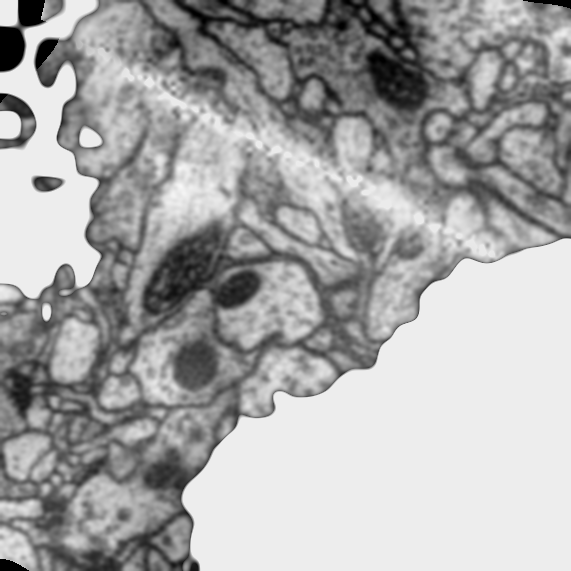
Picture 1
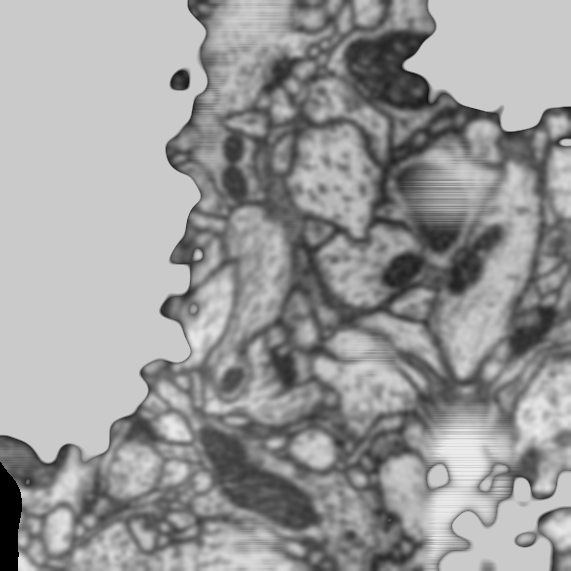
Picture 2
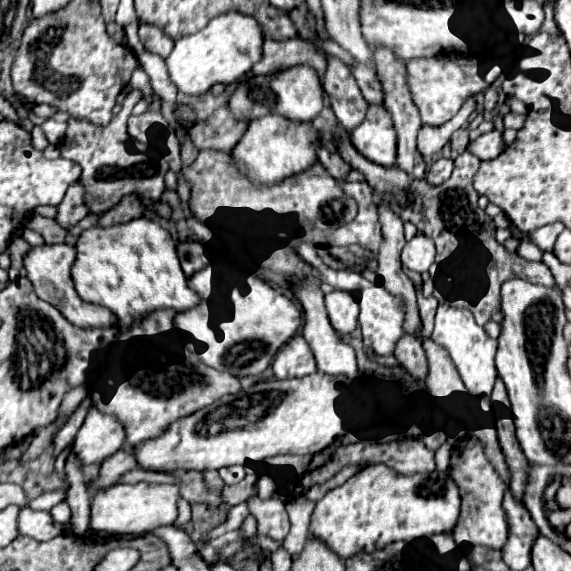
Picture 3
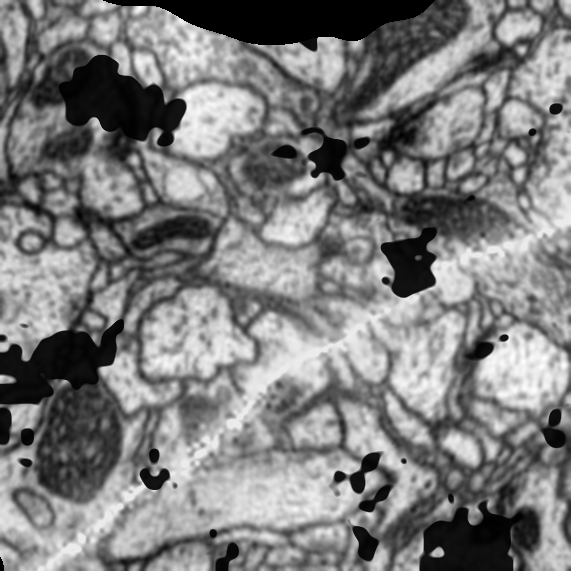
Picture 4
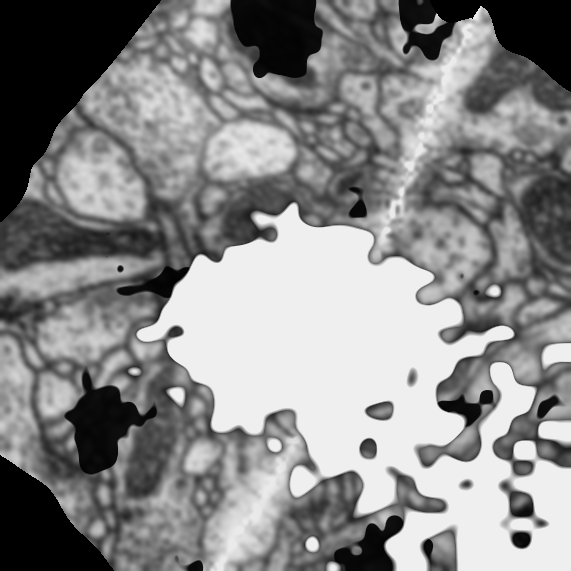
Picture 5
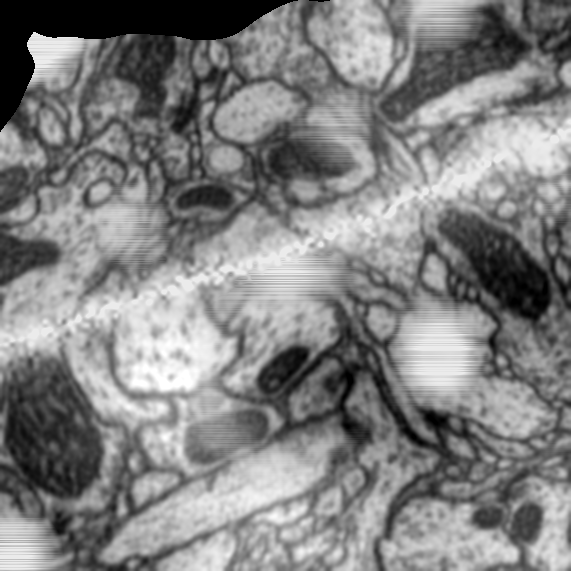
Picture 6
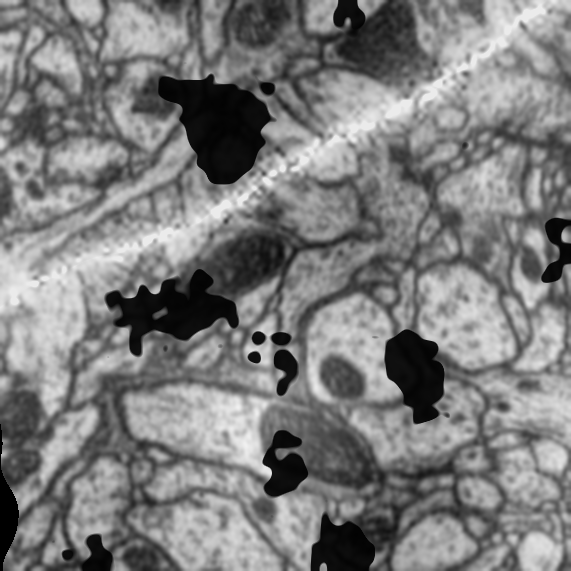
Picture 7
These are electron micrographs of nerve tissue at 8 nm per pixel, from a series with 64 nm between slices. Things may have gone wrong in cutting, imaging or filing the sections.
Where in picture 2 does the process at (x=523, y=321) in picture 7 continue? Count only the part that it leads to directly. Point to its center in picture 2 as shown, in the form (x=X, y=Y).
(x=256, y=124)

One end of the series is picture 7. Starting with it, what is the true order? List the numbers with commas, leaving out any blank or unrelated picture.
7, 1, 3, 2, 4, 6, 5

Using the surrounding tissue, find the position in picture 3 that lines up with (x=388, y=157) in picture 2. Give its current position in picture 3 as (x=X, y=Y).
(x=116, y=331)

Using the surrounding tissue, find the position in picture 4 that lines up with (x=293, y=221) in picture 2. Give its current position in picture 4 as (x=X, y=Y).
(x=236, y=284)

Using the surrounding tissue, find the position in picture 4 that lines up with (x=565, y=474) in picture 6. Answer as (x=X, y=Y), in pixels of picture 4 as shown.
(x=569, y=454)

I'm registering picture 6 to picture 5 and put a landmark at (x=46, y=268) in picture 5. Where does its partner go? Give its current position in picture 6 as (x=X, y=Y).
(x=473, y=84)

